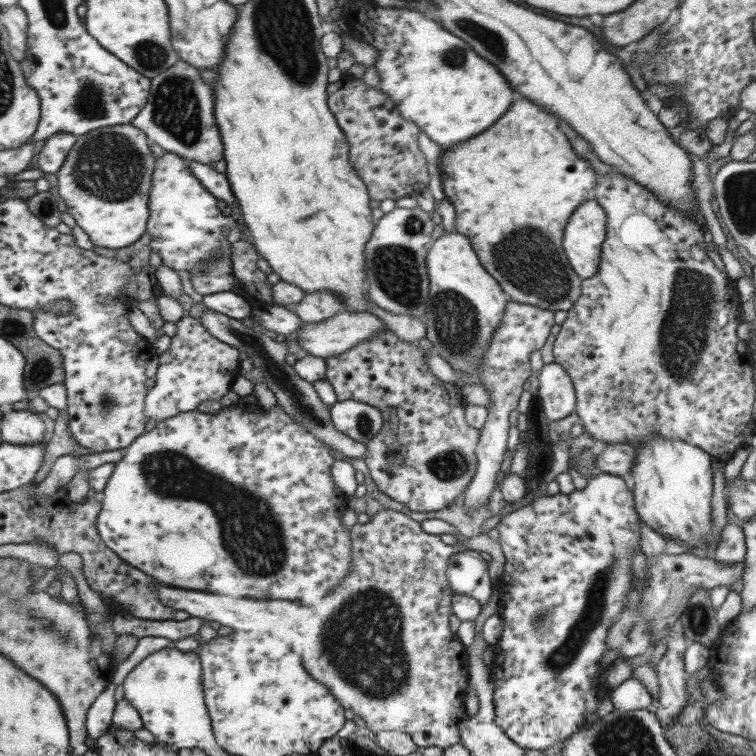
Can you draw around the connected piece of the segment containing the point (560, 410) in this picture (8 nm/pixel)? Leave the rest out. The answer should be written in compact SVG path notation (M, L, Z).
M560 364L544 365L538 379L540 403L550 421L562 420L575 412L577 398L574 384Z

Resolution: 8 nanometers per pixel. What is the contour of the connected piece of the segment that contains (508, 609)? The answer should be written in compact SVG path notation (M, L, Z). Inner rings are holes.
M600 473L598 476L588 479L587 485L584 489L575 489L572 493L566 495L557 493L552 496L537 497L534 502L506 513L497 524L499 532L499 543L505 556L505 571L501 575L498 583L498 590L500 592L499 600L501 609L499 611L504 622L503 634L498 642L495 644L493 652L493 661L490 665L491 676L493 678L494 692L494 722L504 730L504 734L519 744L523 749L529 750L548 750L552 746L558 746L574 736L580 726L586 722L587 719L593 718L596 715L596 710L600 708L600 702L606 698L611 700L610 696L612 690L603 685L603 680L600 679L602 673L610 665L608 663L601 664L600 660L604 658L604 654L608 652L608 630L619 618L619 615L624 610L626 602L628 602L628 594L632 590L632 582L634 582L634 574L632 570L632 556L640 552L640 519L637 510L635 509L634 495L628 480L620 476L608 473ZM514 560L536 560L536 564L518 564Z

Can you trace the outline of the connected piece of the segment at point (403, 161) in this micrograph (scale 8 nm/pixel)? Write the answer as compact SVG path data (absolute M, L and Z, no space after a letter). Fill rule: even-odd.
M348 80L342 86L331 84L328 108L336 117L350 145L348 157L352 167L367 186L370 200L395 200L419 194L428 188L429 175L426 157L418 147L420 127L404 119L396 103L376 87L367 86L363 80Z

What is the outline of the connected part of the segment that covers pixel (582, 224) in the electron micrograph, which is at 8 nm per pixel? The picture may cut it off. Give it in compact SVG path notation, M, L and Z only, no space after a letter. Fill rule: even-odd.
M594 198L582 202L568 218L563 238L563 249L570 266L581 279L592 278L598 272L602 242L606 240L606 211L600 206L600 203Z

